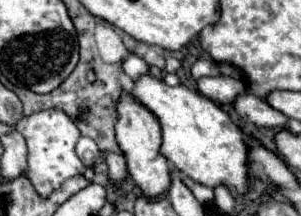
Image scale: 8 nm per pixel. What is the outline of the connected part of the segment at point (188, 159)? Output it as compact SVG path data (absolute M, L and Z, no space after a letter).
M153 75L141 77L131 93L159 119L163 131L161 153L185 177L205 187L233 187L237 197L243 197L251 191L249 145L245 141L245 135L237 123L211 99L183 85L169 87Z

